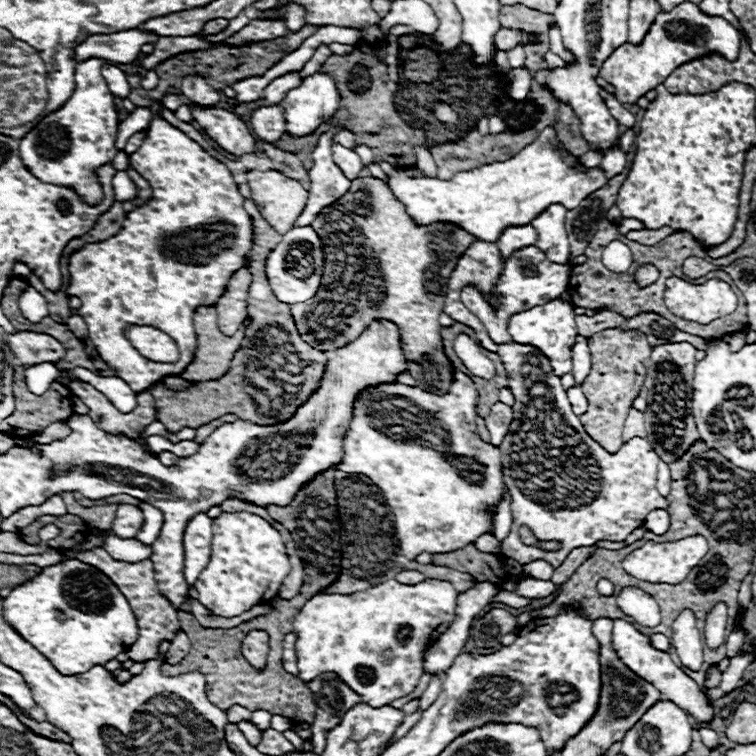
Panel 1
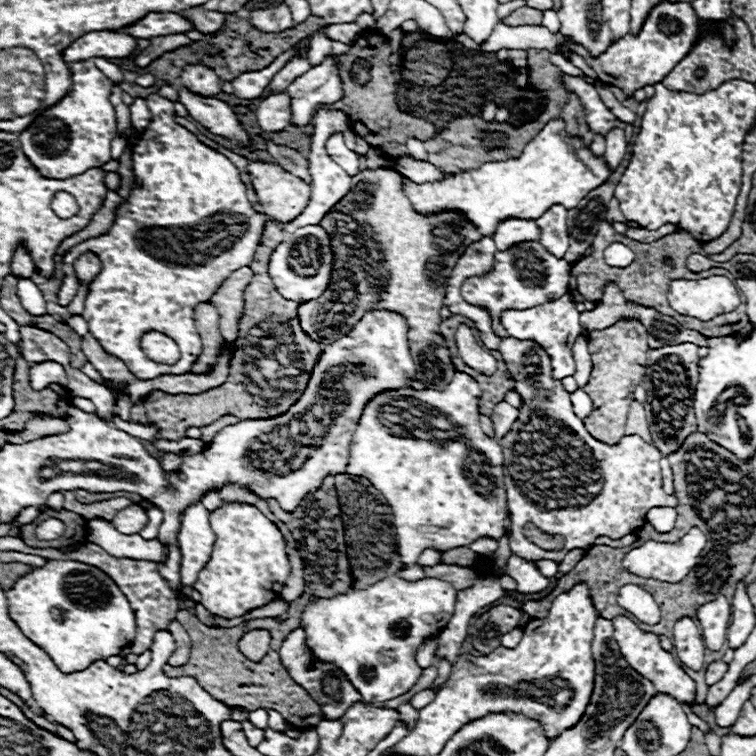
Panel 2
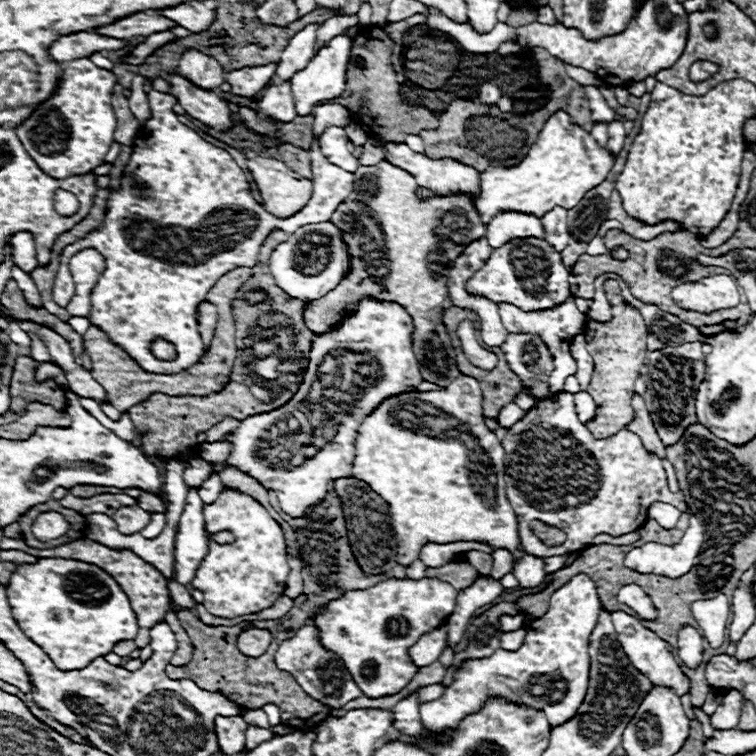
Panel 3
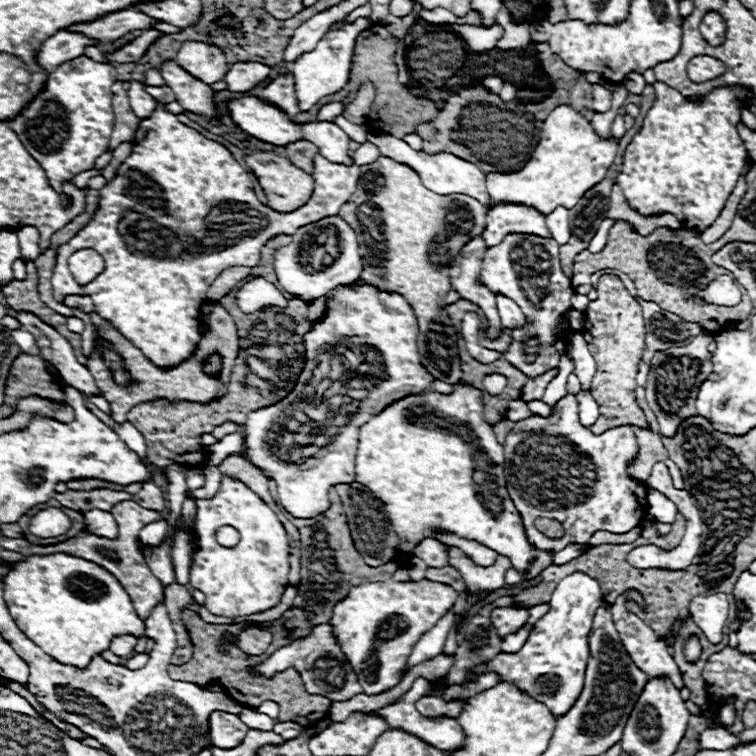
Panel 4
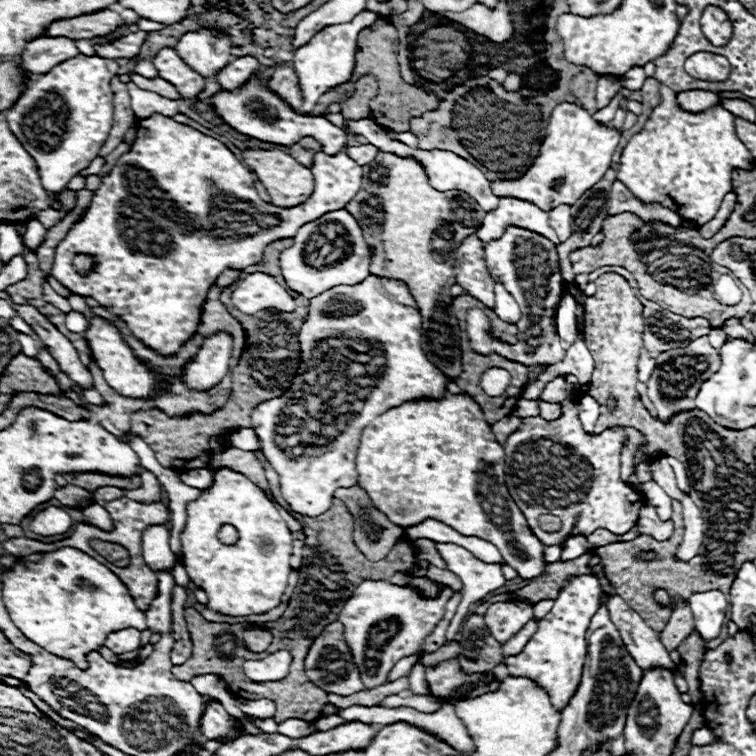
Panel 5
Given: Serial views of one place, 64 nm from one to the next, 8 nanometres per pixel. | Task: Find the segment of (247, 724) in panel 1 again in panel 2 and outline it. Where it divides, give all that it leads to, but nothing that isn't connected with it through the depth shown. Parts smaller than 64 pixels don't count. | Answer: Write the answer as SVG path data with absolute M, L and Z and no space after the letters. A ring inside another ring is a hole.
M248 720L242 724L242 730L244 730L244 734L246 734L246 738L250 744L250 746L256 748L262 740L264 740L264 732L260 730L260 728L254 728Z

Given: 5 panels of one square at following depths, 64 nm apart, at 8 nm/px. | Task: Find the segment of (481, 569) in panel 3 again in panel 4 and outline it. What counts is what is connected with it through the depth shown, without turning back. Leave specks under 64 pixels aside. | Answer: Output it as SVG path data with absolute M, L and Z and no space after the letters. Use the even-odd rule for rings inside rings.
M442 534L438 540L444 542L444 544L462 548L462 552L464 552L474 564L478 564L478 566L488 568L488 566L492 566L494 560L496 560L496 552L494 552L492 548L488 548L488 546L484 546L484 544L478 544L478 542L474 542L474 540L464 540L464 538L458 538L458 536L452 536L452 534Z

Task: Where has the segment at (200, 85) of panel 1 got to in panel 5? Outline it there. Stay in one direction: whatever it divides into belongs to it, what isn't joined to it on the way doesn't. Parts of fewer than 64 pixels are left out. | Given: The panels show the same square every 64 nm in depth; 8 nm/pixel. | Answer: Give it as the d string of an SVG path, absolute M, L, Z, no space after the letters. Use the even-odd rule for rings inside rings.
M200 30L184 34L176 46L176 52L194 72L204 78L212 78L232 60L230 48L232 46L226 36Z

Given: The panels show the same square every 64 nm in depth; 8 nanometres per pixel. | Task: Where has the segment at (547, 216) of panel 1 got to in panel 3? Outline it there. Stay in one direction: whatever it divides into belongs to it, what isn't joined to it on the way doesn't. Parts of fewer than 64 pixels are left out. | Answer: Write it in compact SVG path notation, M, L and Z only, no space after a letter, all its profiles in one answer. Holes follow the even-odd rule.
M554 206L548 214L540 218L544 226L544 240L554 246L558 252L562 252L568 246L570 234L568 234L568 224L566 224L566 208Z

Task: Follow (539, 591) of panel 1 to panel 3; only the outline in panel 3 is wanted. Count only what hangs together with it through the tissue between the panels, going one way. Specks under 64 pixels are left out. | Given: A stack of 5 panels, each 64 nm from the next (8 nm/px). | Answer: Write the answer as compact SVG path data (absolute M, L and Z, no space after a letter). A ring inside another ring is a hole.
M522 556L514 560L512 574L518 578L522 588L536 588L544 584L544 560L532 558L532 556Z

